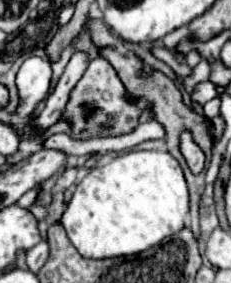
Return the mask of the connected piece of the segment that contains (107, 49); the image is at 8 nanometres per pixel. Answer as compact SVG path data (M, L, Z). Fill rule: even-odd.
M89 19L87 25L89 25L89 29L91 29L91 37L93 37L95 45L101 47L99 53L115 67L117 75L121 77L123 85L131 91L131 95L137 97L139 101L147 101L147 103L153 105L155 119L157 119L157 121L165 127L165 131L167 131L167 143L169 143L169 147L171 147L171 149L177 149L177 139L179 139L179 135L181 135L183 131L189 131L191 137L193 137L193 141L195 141L201 149L211 149L213 139L211 139L211 135L209 135L209 121L207 121L205 117L193 113L193 111L183 103L179 87L177 87L169 77L165 77L161 71L155 71L155 69L145 67L143 61L141 61L133 51L129 51L129 49L125 47L125 43L123 43L119 37L111 35L111 31L109 31L107 25L103 25L101 21L95 21L95 19Z

